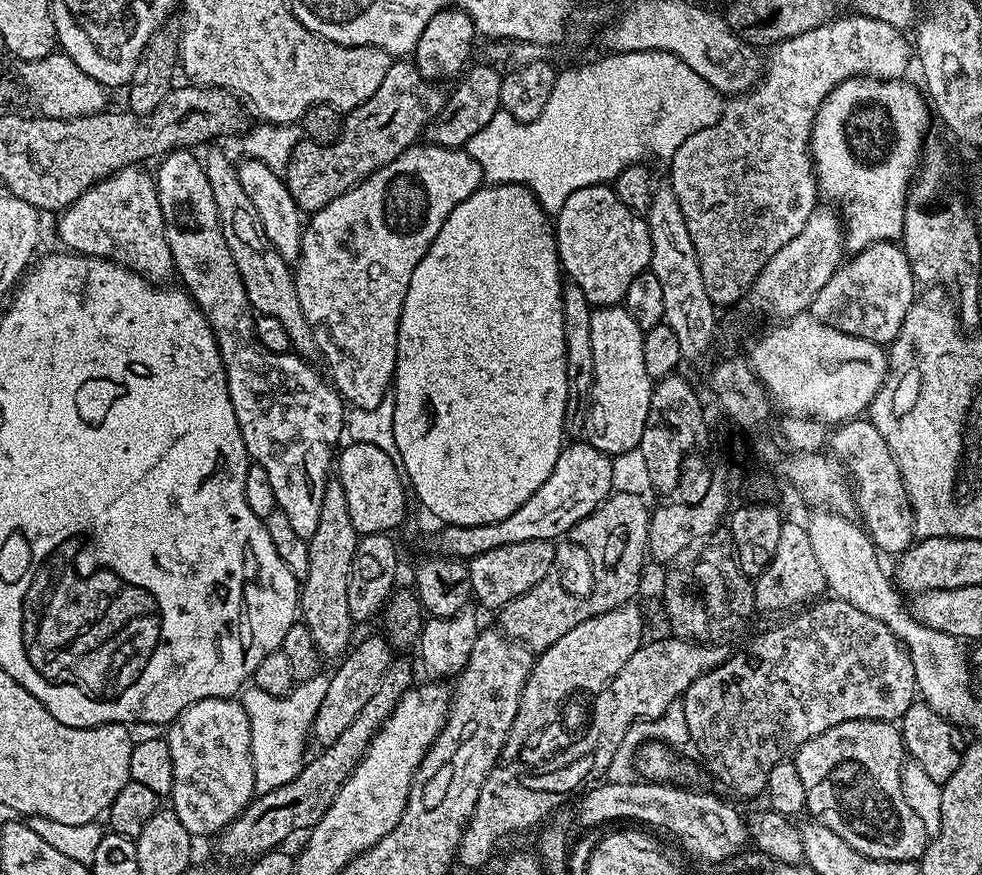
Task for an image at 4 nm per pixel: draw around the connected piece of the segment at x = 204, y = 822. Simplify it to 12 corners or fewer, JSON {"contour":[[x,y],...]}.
{"contour":[[236,698],[186,706],[166,728],[171,811],[215,837],[257,795]]}

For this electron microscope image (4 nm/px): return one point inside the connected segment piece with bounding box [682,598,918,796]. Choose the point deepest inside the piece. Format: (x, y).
(833, 664)

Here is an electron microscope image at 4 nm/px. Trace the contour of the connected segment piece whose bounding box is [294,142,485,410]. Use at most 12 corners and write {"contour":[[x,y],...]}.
{"contour":[[417,142],[311,213],[298,302],[374,410],[414,266],[484,183]]}

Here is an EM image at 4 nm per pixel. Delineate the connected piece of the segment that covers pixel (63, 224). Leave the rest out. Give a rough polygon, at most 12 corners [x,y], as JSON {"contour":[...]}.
{"contour":[[140,166],[59,213],[65,249],[164,282],[155,179]]}

